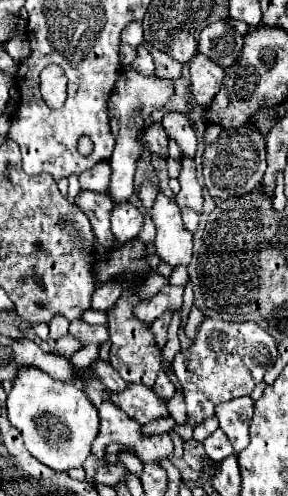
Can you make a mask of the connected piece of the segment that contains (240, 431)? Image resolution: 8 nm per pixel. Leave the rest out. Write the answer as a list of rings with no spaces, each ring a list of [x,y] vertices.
[[[236,397],[218,405],[216,419],[220,421],[220,429],[228,435],[236,453],[240,453],[248,445],[248,425],[254,413],[252,397]]]

